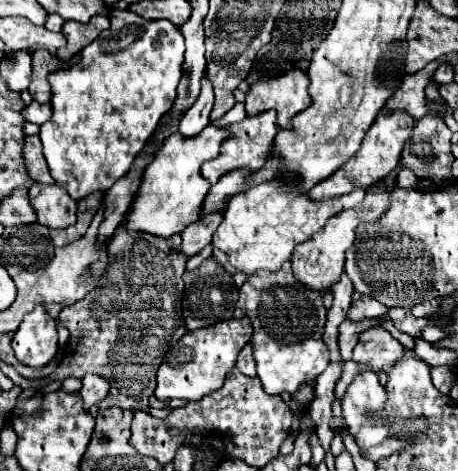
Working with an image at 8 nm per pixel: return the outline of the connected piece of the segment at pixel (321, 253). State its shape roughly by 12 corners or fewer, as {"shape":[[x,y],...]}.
{"shape":[[368,191],[296,247],[292,269],[306,287],[328,291],[364,221],[388,209],[388,191]]}

